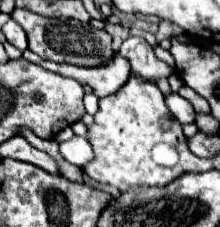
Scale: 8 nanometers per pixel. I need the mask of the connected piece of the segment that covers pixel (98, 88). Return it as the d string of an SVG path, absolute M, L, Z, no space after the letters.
M23 51L23 57L49 69L55 71L59 75L65 77L73 77L77 79L85 93L93 93L97 97L107 97L117 93L129 79L129 61L125 57L121 57L121 53L117 51L111 59L111 63L103 63L101 67L79 67L79 65L71 65L71 63L55 63L55 61L45 61L39 55L33 55L33 51Z

